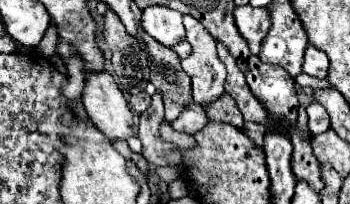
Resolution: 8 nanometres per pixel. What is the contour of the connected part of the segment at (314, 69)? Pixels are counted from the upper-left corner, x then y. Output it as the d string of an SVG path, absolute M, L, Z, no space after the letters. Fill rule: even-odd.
M308 45L306 55L304 55L302 71L312 75L312 77L326 79L326 73L328 73L328 57L326 57L326 53L316 49L316 47L312 47L312 45Z

